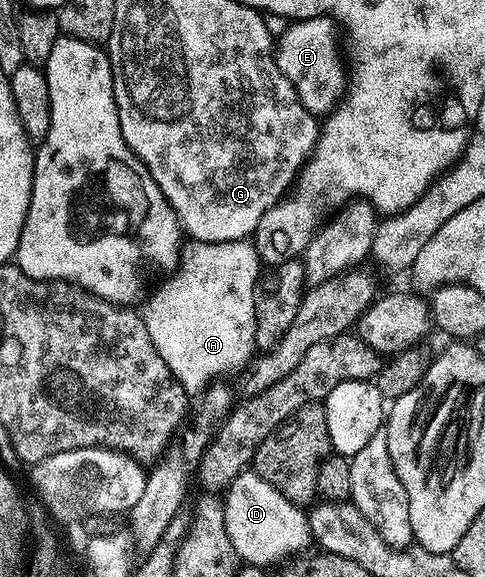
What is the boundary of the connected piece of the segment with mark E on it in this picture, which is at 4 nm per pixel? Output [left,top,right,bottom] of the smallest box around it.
[274,16,346,118]

